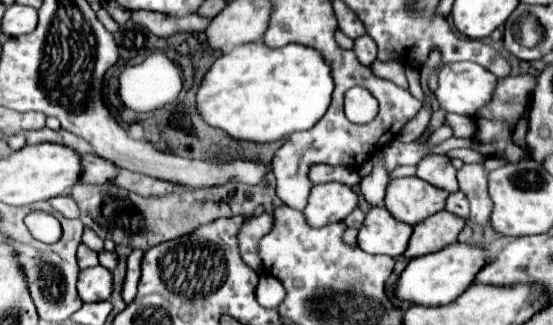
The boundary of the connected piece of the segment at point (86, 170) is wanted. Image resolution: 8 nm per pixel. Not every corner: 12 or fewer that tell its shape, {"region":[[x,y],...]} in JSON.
{"region":[[97,154],[81,156],[79,184],[101,186],[113,164]]}

